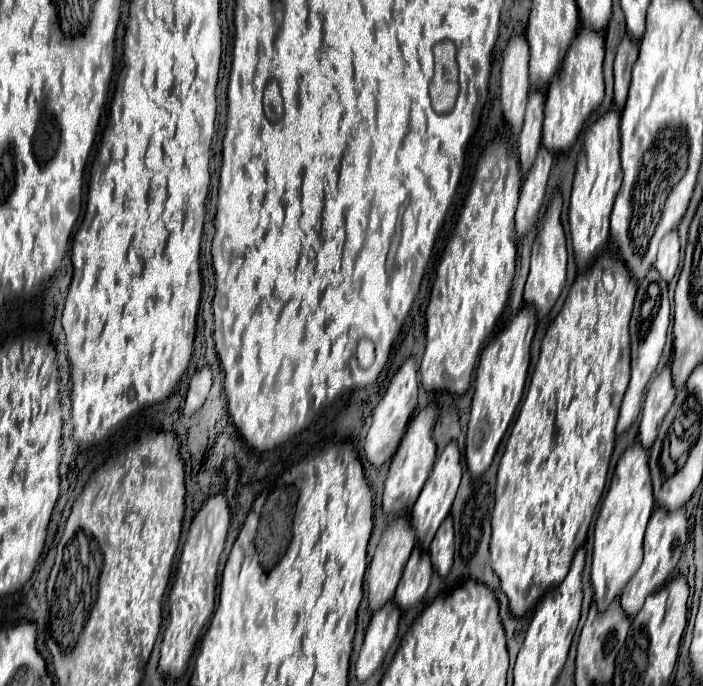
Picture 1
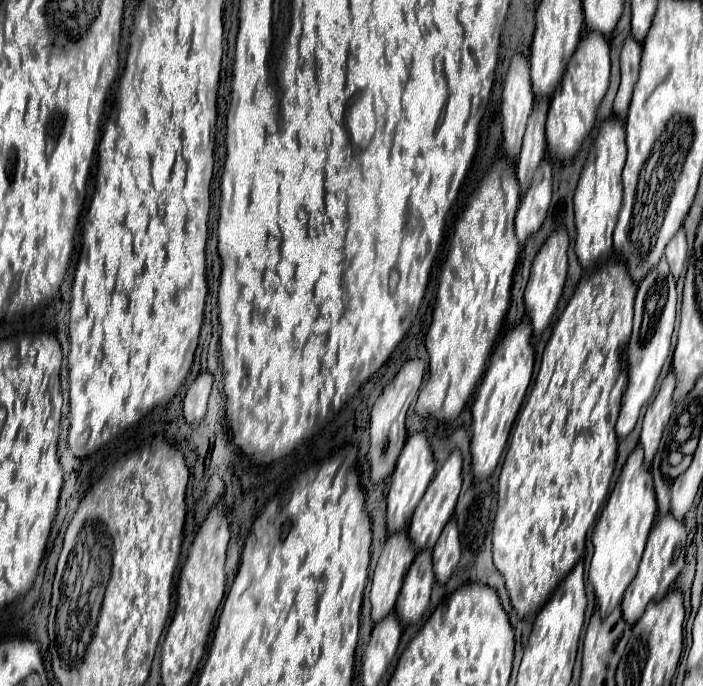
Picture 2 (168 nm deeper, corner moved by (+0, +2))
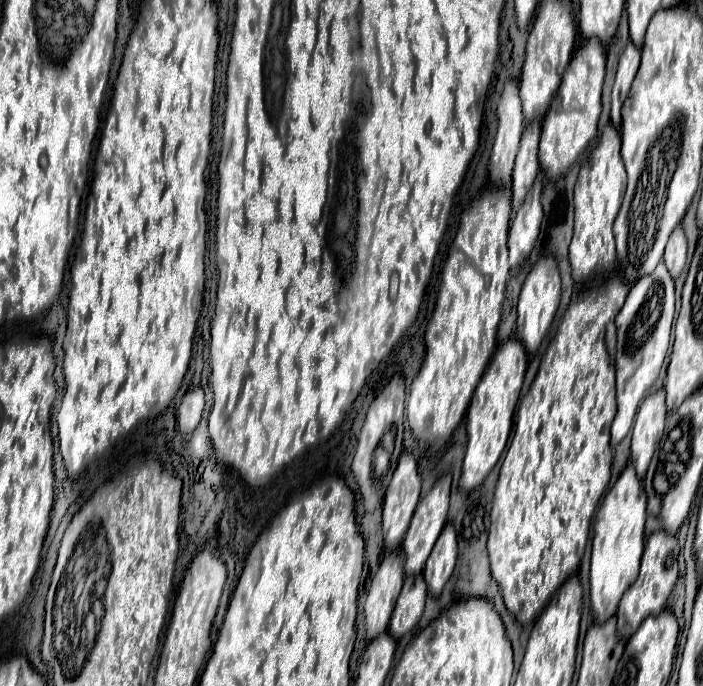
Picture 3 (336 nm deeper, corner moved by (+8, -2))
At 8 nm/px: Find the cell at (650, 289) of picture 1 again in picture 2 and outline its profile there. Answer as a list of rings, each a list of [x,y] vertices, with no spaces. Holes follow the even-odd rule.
[[[662,259],[640,283],[634,305],[634,331],[628,343],[628,387],[622,401],[622,411],[616,423],[618,439],[624,439],[636,425],[640,409],[648,403],[654,393],[660,369],[670,351],[670,337],[674,331],[676,319],[676,281],[668,271],[666,259]]]

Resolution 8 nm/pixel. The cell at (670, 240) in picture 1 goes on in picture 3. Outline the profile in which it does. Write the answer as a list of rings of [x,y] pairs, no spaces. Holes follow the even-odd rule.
[[[680,225],[670,235],[670,241],[668,241],[666,251],[664,251],[664,263],[666,263],[666,267],[668,267],[668,271],[674,279],[684,269],[684,263],[686,263],[686,235],[684,235]]]

